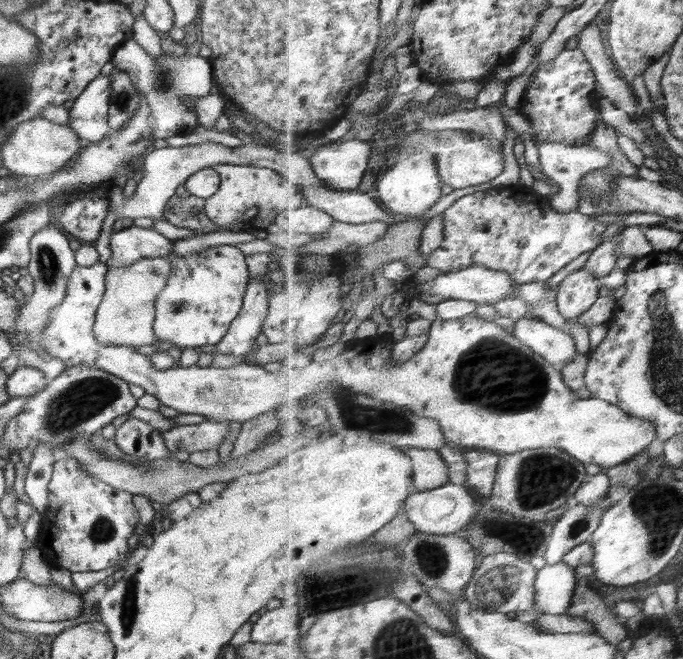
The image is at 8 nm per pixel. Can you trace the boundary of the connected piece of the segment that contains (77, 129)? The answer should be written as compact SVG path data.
M98 75L74 99L69 110L69 128L78 136L78 142L94 144L108 137L108 109L111 91L111 76Z

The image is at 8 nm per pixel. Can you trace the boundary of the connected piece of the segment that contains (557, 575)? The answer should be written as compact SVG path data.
M563 560L539 570L536 581L536 607L548 615L568 614L574 606L580 576L573 566Z

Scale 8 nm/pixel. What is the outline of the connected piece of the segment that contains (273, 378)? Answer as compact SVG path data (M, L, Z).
M96 262L93 266L76 264L70 273L64 300L51 308L49 325L43 340L47 358L60 358L67 367L84 365L99 368L104 372L122 378L128 384L137 384L145 392L155 396L163 406L173 408L183 414L206 416L219 422L252 420L262 414L273 412L283 404L296 404L305 396L312 395L335 380L339 385L350 390L368 394L398 406L410 407L420 417L436 418L445 429L447 442L486 449L500 454L514 454L533 448L557 446L567 450L587 465L598 464L611 468L634 458L636 454L647 450L657 438L657 424L626 413L626 410L608 400L594 397L581 397L565 381L563 369L538 354L529 344L522 342L513 333L508 333L500 324L488 322L476 313L458 320L434 321L429 343L412 360L396 365L394 360L395 345L388 345L377 337L365 340L355 339L348 343L345 351L334 359L316 362L308 368L261 367L249 361L230 368L172 367L158 370L150 359L131 346L106 346L100 344L94 336L95 314L105 293L108 264Z

